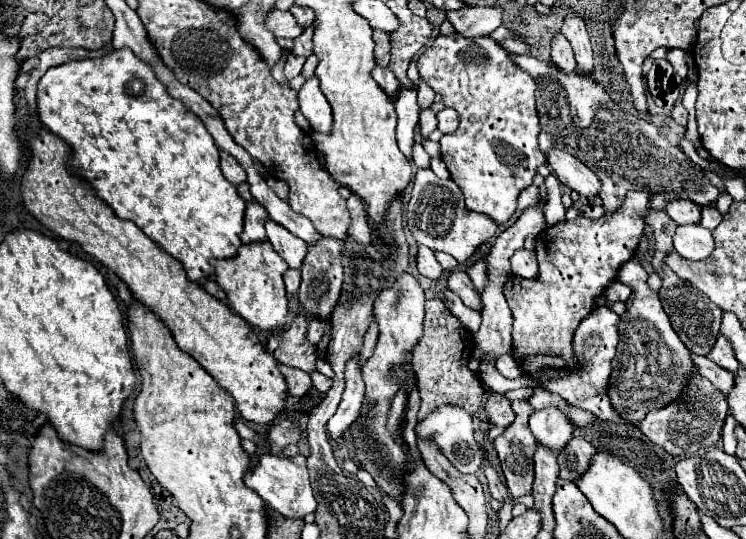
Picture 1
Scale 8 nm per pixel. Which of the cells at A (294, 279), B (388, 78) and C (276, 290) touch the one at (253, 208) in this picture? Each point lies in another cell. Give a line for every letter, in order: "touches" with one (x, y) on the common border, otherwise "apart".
A: apart
B: apart
C: touches (254, 241)

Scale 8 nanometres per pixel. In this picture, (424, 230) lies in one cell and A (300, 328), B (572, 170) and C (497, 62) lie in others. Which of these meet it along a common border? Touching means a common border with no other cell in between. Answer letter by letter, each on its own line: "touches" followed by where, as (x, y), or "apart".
A: apart
B: apart
C: touches (467, 206)

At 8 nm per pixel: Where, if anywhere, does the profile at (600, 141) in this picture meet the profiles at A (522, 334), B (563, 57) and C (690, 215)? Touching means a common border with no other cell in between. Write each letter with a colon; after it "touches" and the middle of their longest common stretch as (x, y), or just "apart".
A: touches (624, 197)
B: touches (560, 67)
C: touches (688, 200)

